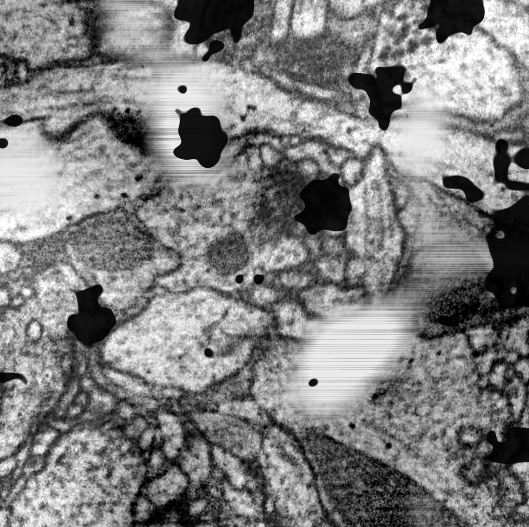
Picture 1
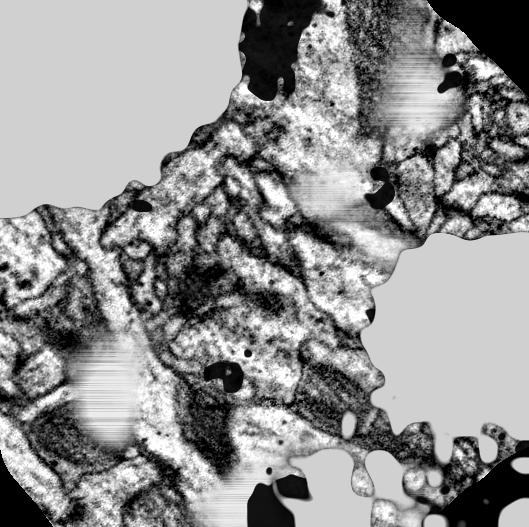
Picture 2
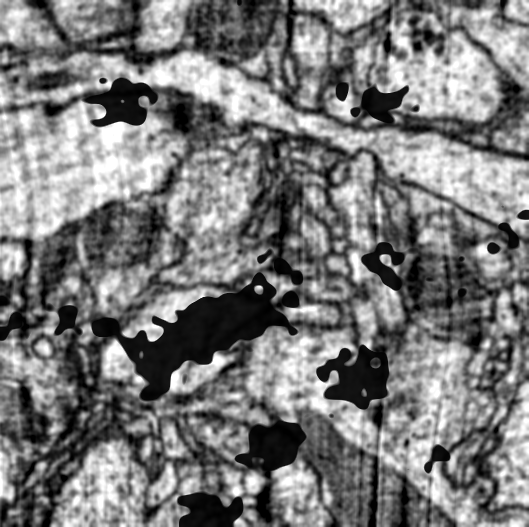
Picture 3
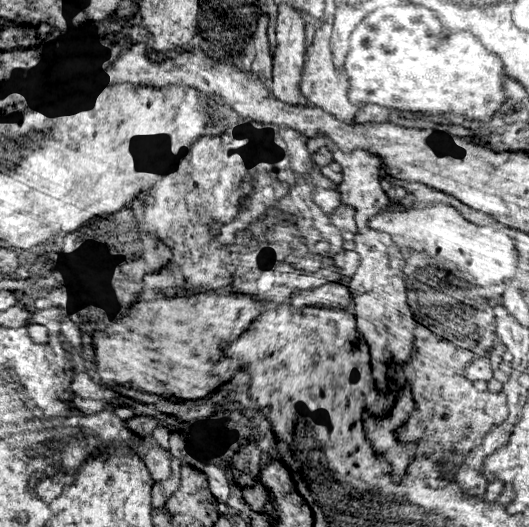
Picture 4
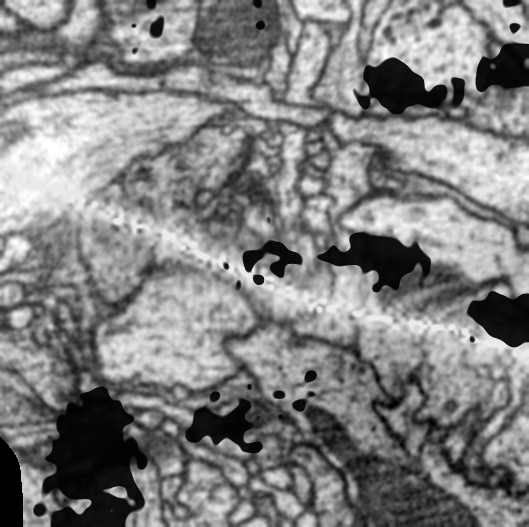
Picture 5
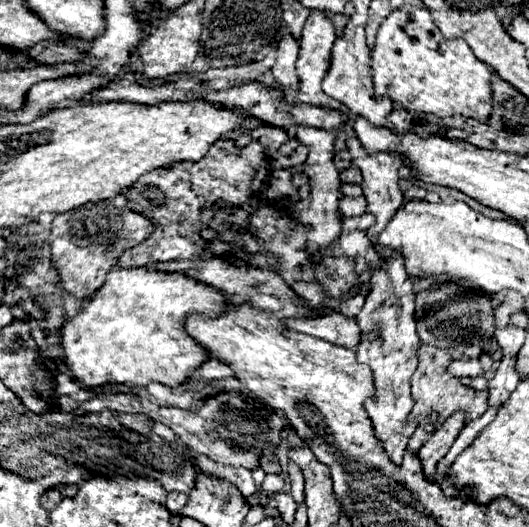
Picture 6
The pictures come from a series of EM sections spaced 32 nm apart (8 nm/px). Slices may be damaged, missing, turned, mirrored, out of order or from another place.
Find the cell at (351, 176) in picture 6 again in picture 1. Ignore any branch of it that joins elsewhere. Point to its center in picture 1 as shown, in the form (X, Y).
(352, 172)

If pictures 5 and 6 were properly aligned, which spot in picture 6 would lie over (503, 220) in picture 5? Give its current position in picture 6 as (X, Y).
(512, 222)

